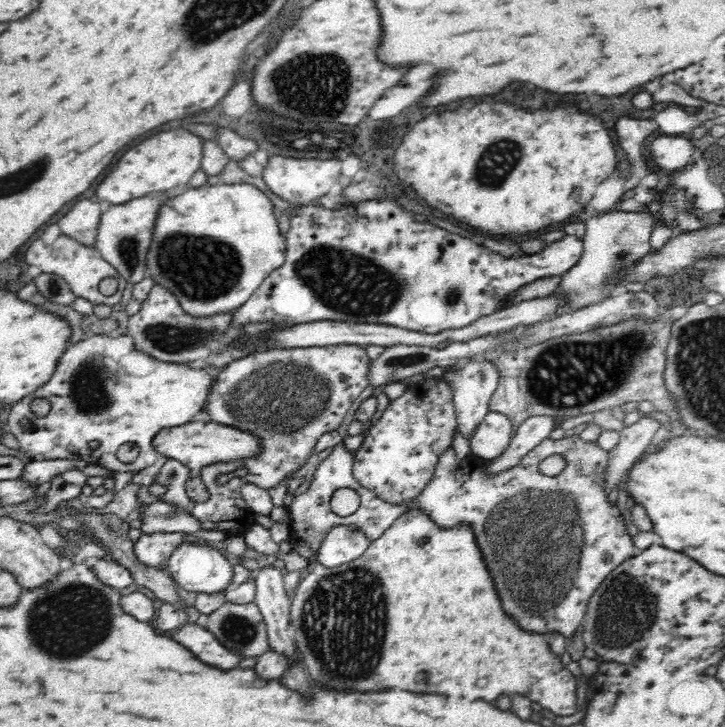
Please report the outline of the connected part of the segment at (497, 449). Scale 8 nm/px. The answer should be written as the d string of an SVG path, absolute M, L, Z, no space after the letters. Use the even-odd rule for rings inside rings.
M489 412L469 438L472 454L485 461L500 456L506 450L513 432L512 423L506 415Z

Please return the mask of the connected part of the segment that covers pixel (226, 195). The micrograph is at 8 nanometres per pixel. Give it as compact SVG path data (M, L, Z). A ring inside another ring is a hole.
M222 182L209 185L203 184L200 187L187 187L182 192L175 191L175 195L167 197L158 212L156 212L156 220L154 220L154 226L152 226L153 236L151 239L150 247L146 252L146 272L147 276L154 281L154 284L160 285L160 287L170 291L178 303L180 303L180 309L184 313L192 317L206 318L209 316L217 315L218 313L232 313L239 306L242 306L249 298L254 294L254 291L260 287L263 280L273 271L282 266L284 262L284 254L286 254L285 238L280 234L278 229L278 222L276 222L276 216L274 215L274 206L268 199L268 196L264 195L262 191L258 190L250 184L224 184Z

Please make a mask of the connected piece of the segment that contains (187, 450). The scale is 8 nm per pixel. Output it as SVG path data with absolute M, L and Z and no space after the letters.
M212 421L207 422L186 422L180 426L164 428L158 431L152 438L152 447L167 458L174 458L185 464L190 469L190 480L184 484L186 495L196 501L205 502L210 498L210 492L200 478L200 468L210 462L224 462L234 458L250 458L260 450L260 441L244 431L238 431L230 426L218 425Z

